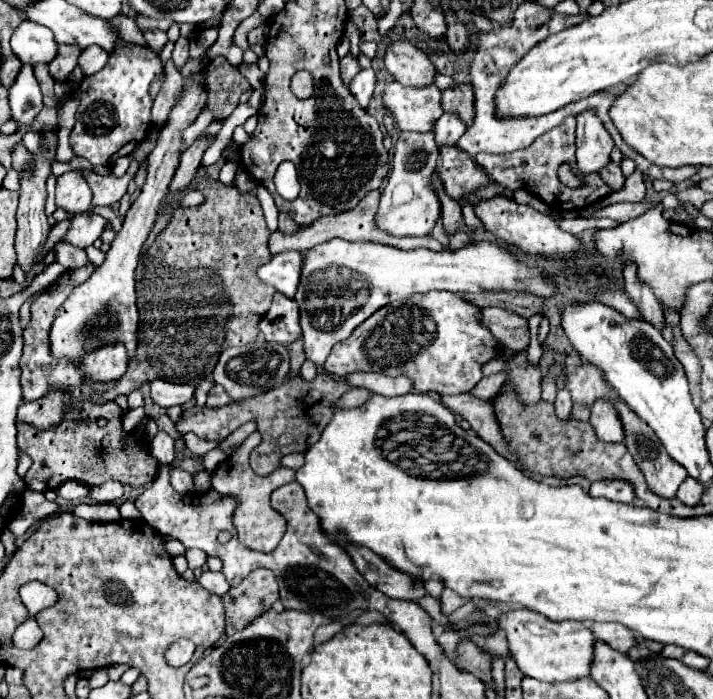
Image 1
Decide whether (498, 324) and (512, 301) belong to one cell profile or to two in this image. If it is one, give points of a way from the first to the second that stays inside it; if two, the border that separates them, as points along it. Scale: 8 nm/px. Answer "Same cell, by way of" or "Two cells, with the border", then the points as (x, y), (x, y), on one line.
Two cells, with the border (482, 309), (488, 307), (502, 308), (511, 312), (516, 312), (517, 314), (519, 314), (519, 316), (528, 319)

